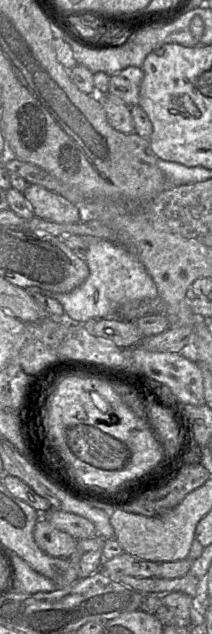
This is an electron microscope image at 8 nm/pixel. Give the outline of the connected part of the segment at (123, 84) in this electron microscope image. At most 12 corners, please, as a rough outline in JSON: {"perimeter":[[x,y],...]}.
{"perimeter":[[142,68],[110,76],[108,93],[129,107],[139,105]]}

